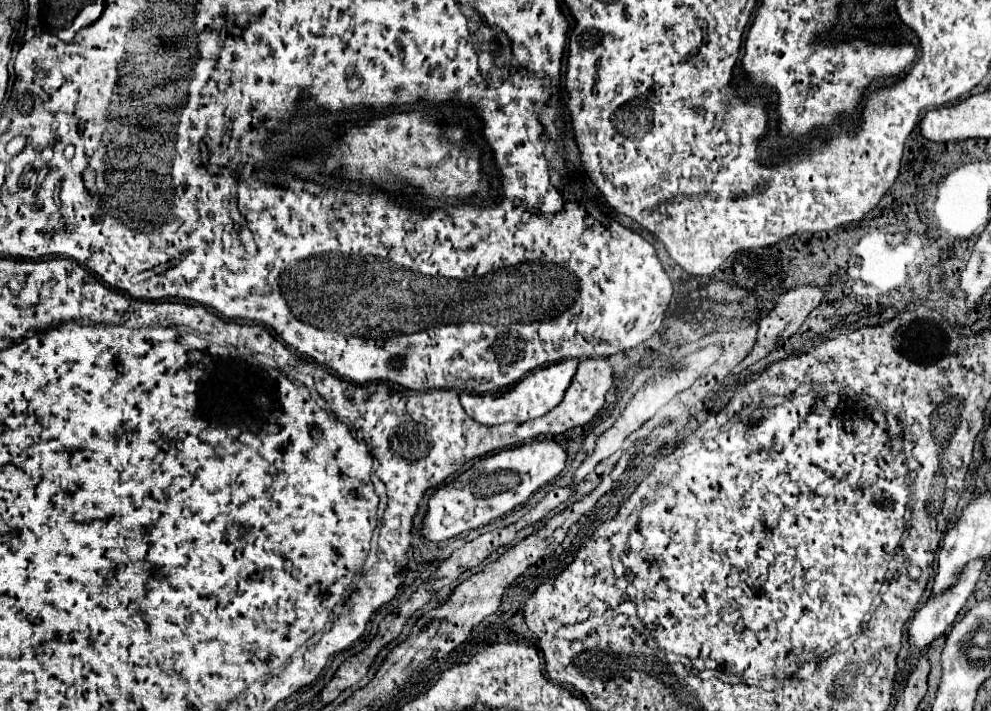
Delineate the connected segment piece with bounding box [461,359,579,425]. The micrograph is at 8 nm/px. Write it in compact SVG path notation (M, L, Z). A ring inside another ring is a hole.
M565 359L561 363L553 363L545 369L537 369L531 375L527 375L523 381L519 381L515 387L509 391L503 391L499 395L471 395L471 393L461 393L461 405L469 417L473 417L481 425L501 425L507 421L523 423L535 417L541 417L555 409L571 385L571 379L575 377L577 371L577 359Z

